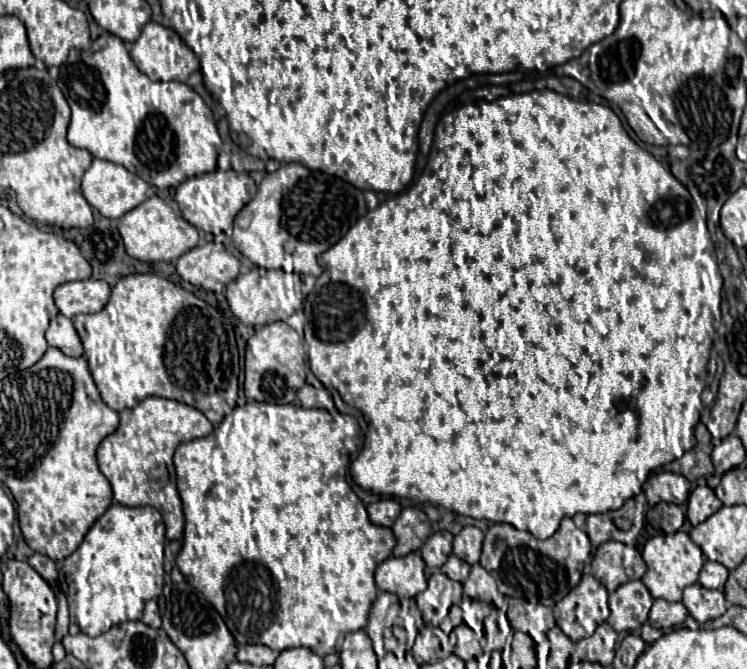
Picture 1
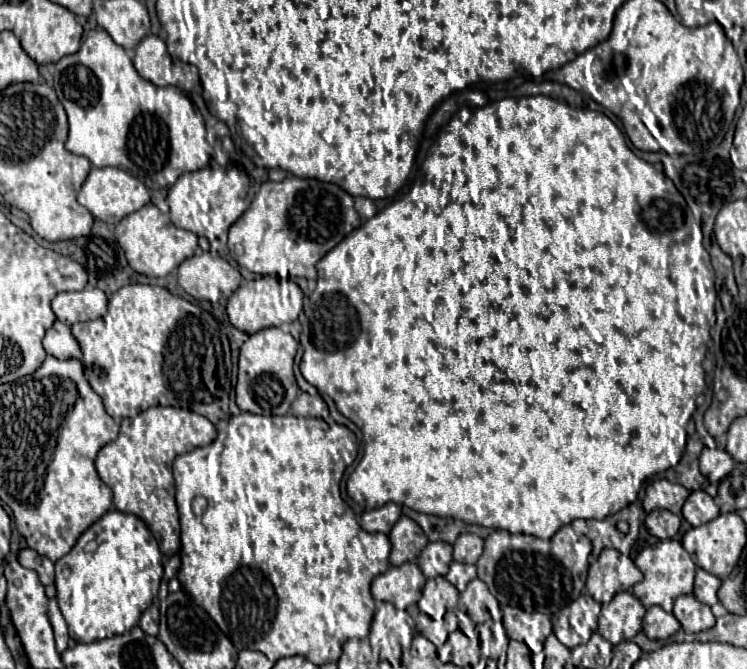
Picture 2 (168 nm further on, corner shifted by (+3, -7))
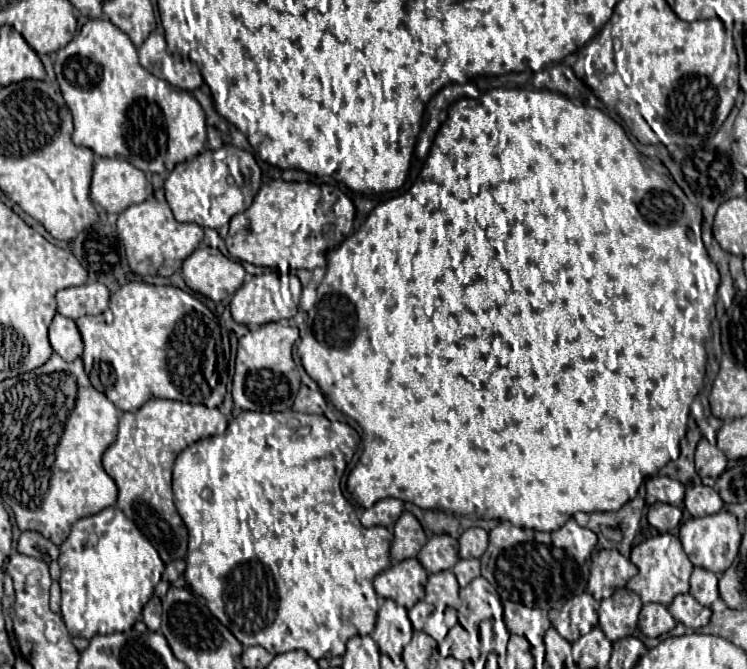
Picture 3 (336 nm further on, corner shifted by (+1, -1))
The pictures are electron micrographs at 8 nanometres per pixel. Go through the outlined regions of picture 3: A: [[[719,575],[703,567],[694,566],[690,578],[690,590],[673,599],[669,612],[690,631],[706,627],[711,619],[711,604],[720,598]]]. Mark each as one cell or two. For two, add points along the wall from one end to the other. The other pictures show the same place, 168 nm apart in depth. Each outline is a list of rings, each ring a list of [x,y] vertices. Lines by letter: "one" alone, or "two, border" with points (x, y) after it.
A: two, border (688, 592), (702, 604), (709, 607)

